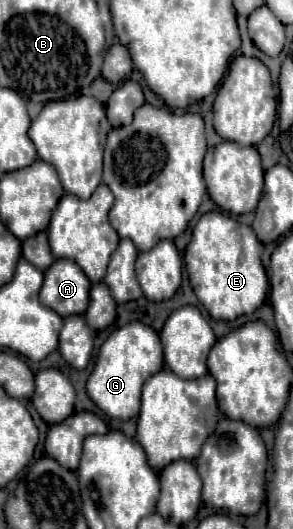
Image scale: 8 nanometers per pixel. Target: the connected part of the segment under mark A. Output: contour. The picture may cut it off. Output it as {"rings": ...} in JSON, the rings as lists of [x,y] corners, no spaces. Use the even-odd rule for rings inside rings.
{"rings":[[[55,260],[45,270],[39,300],[63,318],[71,314],[85,314],[89,288],[89,278],[81,272],[81,268],[77,268],[77,264],[73,264],[73,260]]]}

